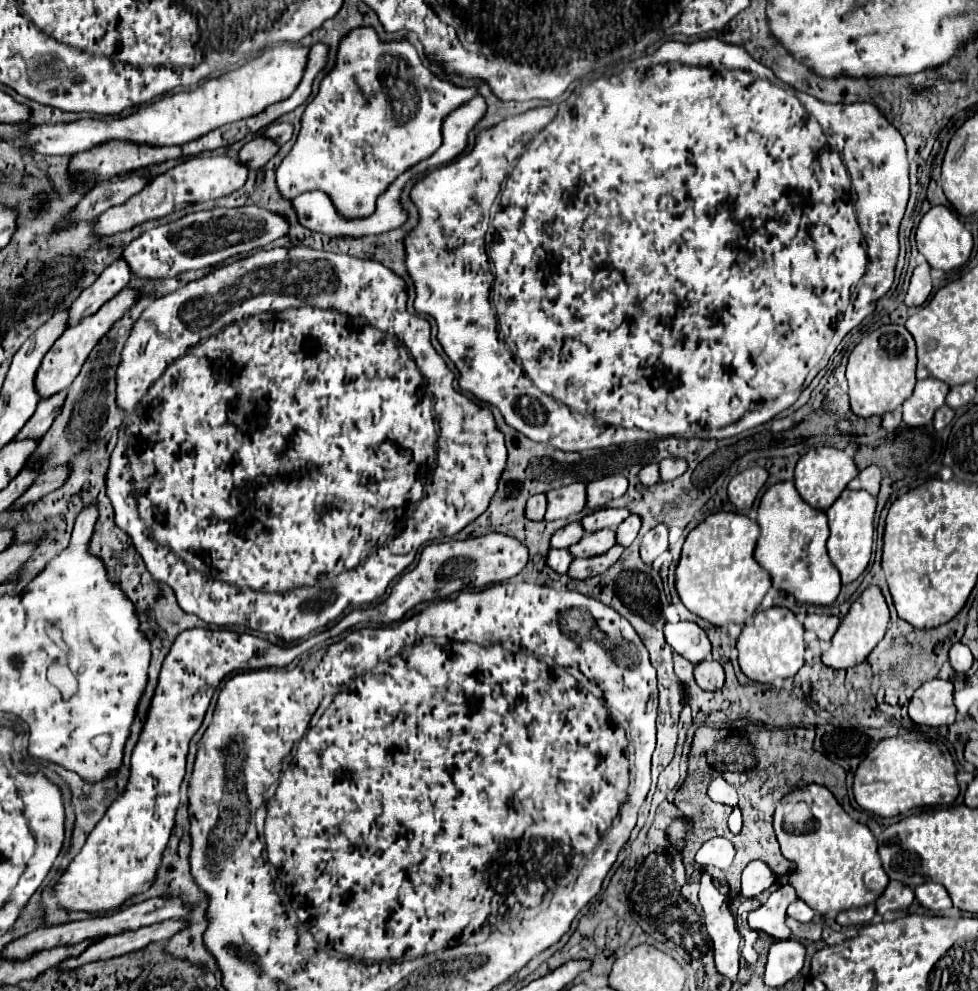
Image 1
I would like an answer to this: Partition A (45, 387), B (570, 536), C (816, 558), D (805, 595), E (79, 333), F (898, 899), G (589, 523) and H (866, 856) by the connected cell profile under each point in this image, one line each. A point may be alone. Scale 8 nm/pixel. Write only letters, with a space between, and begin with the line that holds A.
A E
B
C D
F
G
H

